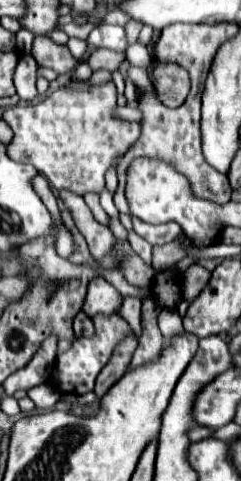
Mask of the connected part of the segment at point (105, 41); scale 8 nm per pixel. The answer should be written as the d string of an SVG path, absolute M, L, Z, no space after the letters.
M99 25L89 35L87 43L97 47L97 49L99 47L107 47L107 49L113 49L113 51L125 51L129 47L125 29L119 27L119 25Z

